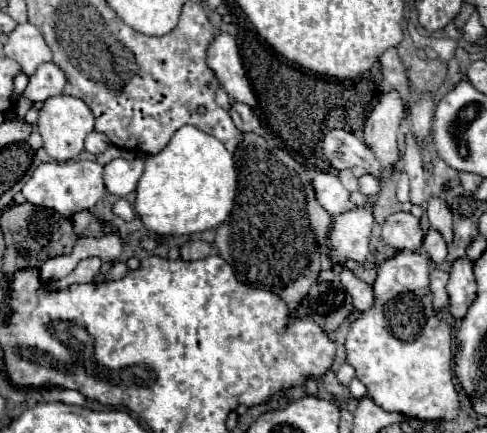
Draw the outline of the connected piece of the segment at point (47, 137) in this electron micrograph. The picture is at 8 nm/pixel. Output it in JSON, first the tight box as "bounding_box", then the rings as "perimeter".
{"bounding_box":[36,94,94,160],"perimeter":[[[60,94],[58,98],[48,98],[44,102],[42,110],[38,112],[36,128],[38,128],[40,136],[42,136],[44,150],[54,160],[72,160],[82,152],[86,136],[94,130],[94,114],[90,112],[90,108],[80,98]]]}

